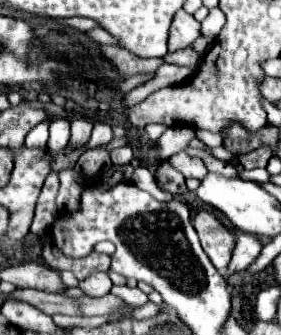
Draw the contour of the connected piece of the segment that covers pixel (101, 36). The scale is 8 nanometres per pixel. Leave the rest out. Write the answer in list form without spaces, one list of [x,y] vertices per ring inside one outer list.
[[[101,28],[90,29],[87,35],[95,42],[105,45],[118,46],[118,41],[107,31]]]

